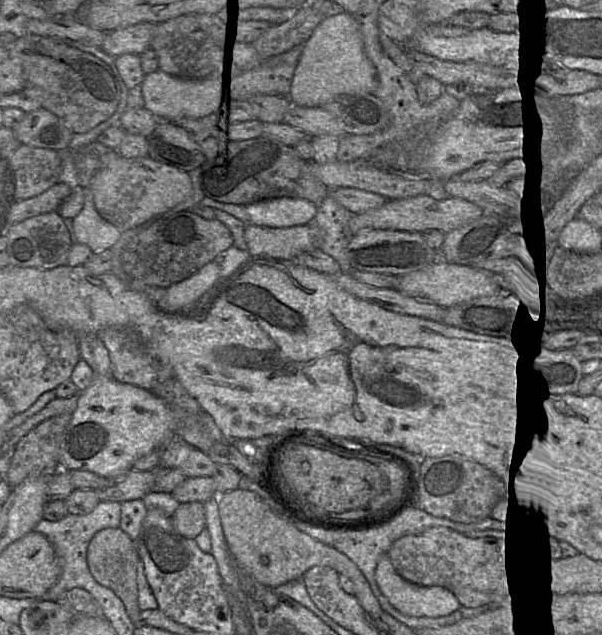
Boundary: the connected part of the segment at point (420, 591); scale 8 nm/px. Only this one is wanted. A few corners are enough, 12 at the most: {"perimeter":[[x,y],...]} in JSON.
{"perimeter":[[387,555],[375,573],[380,593],[401,614],[446,616],[456,596],[401,577]]}

